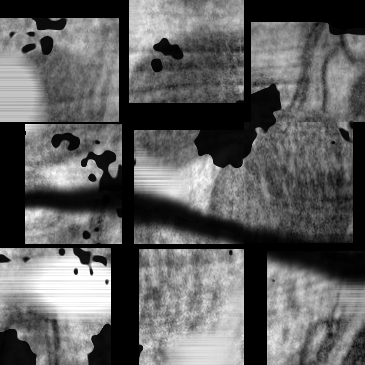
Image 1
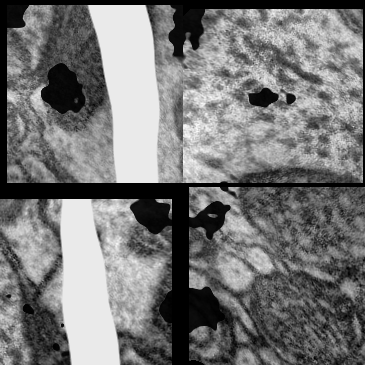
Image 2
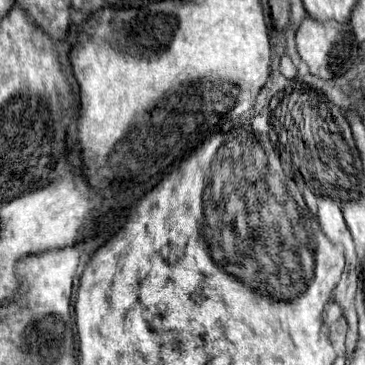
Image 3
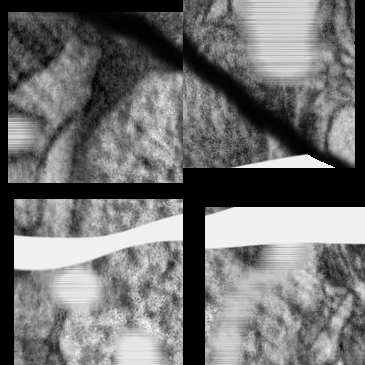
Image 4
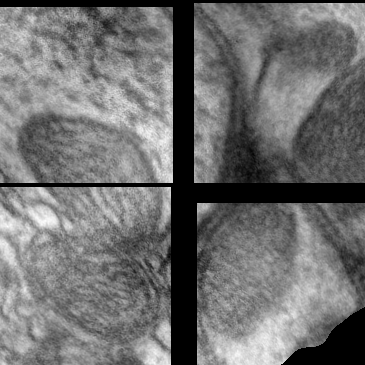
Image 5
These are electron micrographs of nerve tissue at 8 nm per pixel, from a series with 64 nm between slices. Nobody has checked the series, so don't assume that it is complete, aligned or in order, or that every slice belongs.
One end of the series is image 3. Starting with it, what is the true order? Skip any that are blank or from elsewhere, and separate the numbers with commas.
3, 2, 1, 5, 4

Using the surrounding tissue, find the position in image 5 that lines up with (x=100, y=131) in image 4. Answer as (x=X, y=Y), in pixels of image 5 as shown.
(x=224, y=111)

